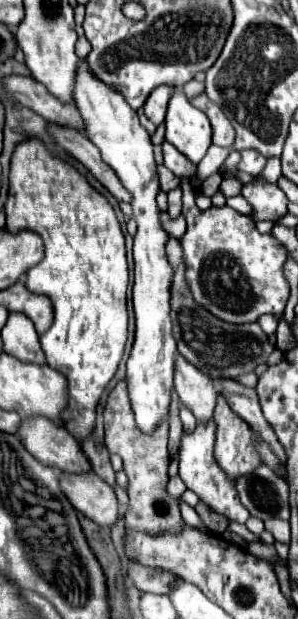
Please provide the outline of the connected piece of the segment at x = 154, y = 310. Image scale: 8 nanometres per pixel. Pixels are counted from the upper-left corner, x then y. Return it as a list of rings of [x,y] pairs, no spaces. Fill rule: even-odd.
[[[86,60],[78,64],[78,82],[74,82],[74,104],[86,122],[86,136],[100,148],[102,158],[114,168],[120,182],[132,192],[132,210],[138,222],[138,232],[134,236],[134,314],[136,314],[136,334],[134,346],[128,358],[128,392],[132,400],[132,410],[136,414],[136,424],[144,432],[152,432],[162,420],[168,420],[170,392],[174,388],[174,356],[176,340],[172,336],[170,324],[170,284],[172,266],[166,260],[166,232],[158,220],[158,174],[152,152],[152,142],[148,132],[140,126],[138,114],[124,102],[118,90],[108,88],[90,74]]]

